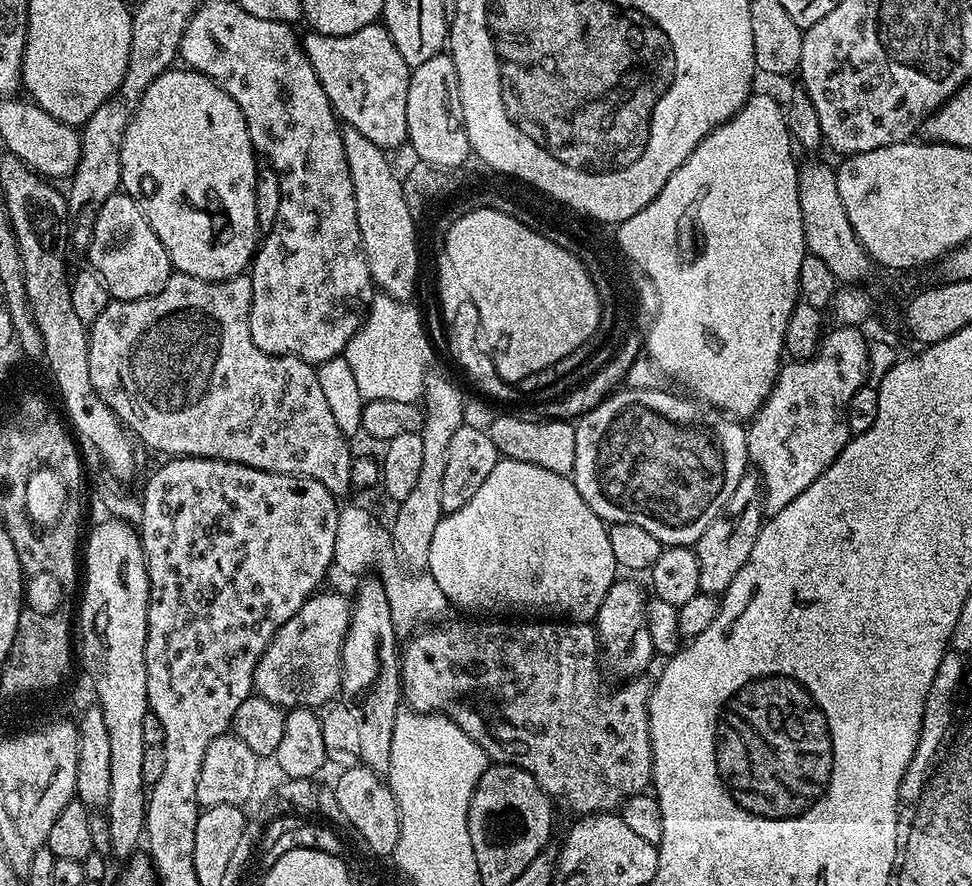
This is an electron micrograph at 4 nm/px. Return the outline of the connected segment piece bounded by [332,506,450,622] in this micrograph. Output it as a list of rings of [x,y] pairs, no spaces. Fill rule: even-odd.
[[[346,506],[340,508],[332,562],[337,569],[340,567],[348,576],[359,577],[375,569],[384,584],[392,619],[397,622],[403,620],[436,622],[441,619],[439,616],[444,611],[449,611],[448,599],[446,594],[442,594],[438,582],[434,582],[434,578],[427,570],[412,571],[405,567],[398,559],[395,548],[392,547],[391,531],[385,525],[383,528],[364,508],[346,508]]]

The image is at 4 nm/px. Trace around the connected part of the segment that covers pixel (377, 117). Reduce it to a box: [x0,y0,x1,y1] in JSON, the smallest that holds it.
[302,23,412,150]

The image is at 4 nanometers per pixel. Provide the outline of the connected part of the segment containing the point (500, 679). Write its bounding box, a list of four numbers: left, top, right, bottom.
[400,618,652,814]

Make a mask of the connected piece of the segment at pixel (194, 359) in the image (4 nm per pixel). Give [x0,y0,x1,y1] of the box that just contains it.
[88,271,353,498]

